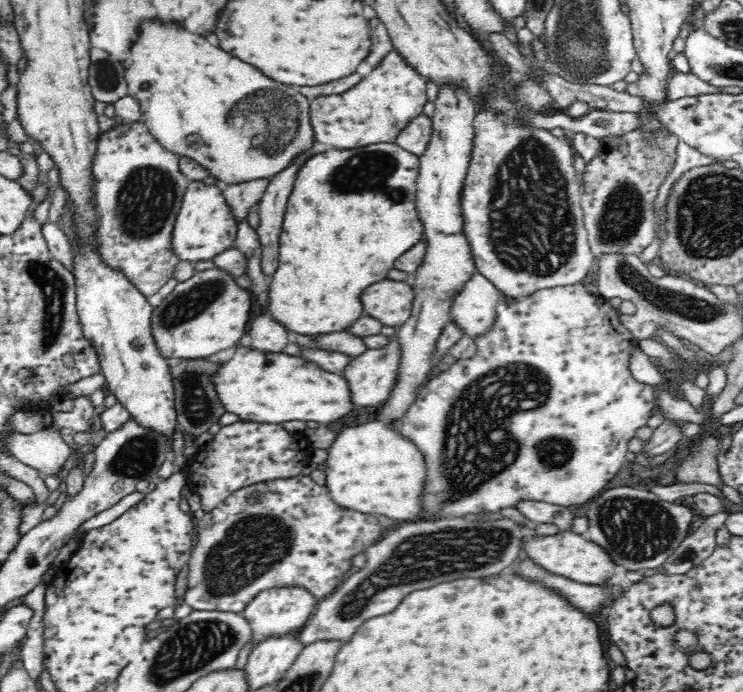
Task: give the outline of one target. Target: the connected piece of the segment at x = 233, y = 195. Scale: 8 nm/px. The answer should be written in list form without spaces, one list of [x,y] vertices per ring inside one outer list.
[[[254,178],[254,180],[222,186],[226,202],[230,205],[237,220],[240,220],[240,222],[244,220],[248,210],[259,202],[269,180],[270,178]]]

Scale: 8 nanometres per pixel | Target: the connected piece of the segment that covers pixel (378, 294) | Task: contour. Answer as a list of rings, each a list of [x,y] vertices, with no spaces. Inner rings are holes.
[[[384,279],[363,291],[360,302],[364,314],[383,325],[398,329],[409,318],[416,294],[404,281]]]

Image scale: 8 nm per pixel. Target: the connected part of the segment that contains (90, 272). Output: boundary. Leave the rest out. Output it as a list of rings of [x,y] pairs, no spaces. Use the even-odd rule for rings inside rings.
[[[86,246],[84,250],[78,250],[78,253],[80,254],[75,254],[76,266],[74,266],[73,273],[76,295],[78,295],[77,313],[85,337],[92,343],[102,363],[107,393],[112,392],[119,402],[125,404],[131,416],[137,419],[138,424],[171,436],[177,426],[176,410],[174,410],[174,383],[172,383],[169,365],[166,364],[154,340],[151,318],[155,308],[134,286],[131,286],[130,282],[126,281],[126,277],[113,272],[100,259],[100,256],[93,252],[93,246]]]

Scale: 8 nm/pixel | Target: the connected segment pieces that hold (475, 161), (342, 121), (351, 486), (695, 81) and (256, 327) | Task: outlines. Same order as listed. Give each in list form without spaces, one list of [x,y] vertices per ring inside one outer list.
[[[486,100],[479,102],[480,108],[473,118],[474,142],[472,154],[470,154],[470,164],[466,170],[466,178],[462,182],[462,192],[460,194],[460,213],[462,213],[462,232],[471,249],[472,259],[475,261],[476,272],[492,281],[494,287],[500,294],[505,295],[509,301],[519,301],[528,298],[540,290],[556,288],[558,286],[570,286],[586,283],[591,280],[594,273],[590,270],[596,266],[596,261],[591,254],[587,231],[582,220],[581,207],[581,181],[579,175],[572,167],[575,159],[575,151],[571,147],[570,137],[558,137],[552,135],[550,130],[540,126],[530,126],[520,118],[520,114],[513,114],[511,110],[497,111],[486,105]]]
[[[390,50],[380,66],[344,94],[319,96],[310,103],[310,124],[315,140],[336,149],[348,150],[368,144],[394,143],[412,118],[422,114],[426,104],[427,78],[412,68],[405,58]]]
[[[375,420],[356,427],[344,428],[328,449],[328,459],[321,464],[326,470],[325,484],[331,498],[344,509],[357,510],[364,514],[384,515],[392,520],[420,520],[422,518],[422,494],[426,486],[426,460],[418,446],[398,434],[396,429],[382,421]]]
[[[673,72],[664,84],[664,97],[668,100],[678,100],[684,96],[700,96],[703,94],[722,93],[724,87],[712,86],[691,72]]]
[[[262,314],[249,323],[247,333],[250,334],[251,346],[265,353],[283,352],[284,347],[293,340],[290,330],[268,314]]]

